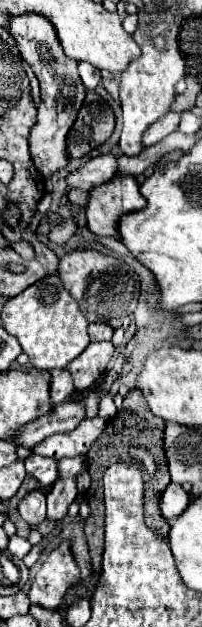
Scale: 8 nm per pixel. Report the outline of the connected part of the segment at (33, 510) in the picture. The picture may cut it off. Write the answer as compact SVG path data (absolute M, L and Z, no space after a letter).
M38 490L26 494L18 506L22 520L26 520L32 528L36 528L46 518L46 496Z

